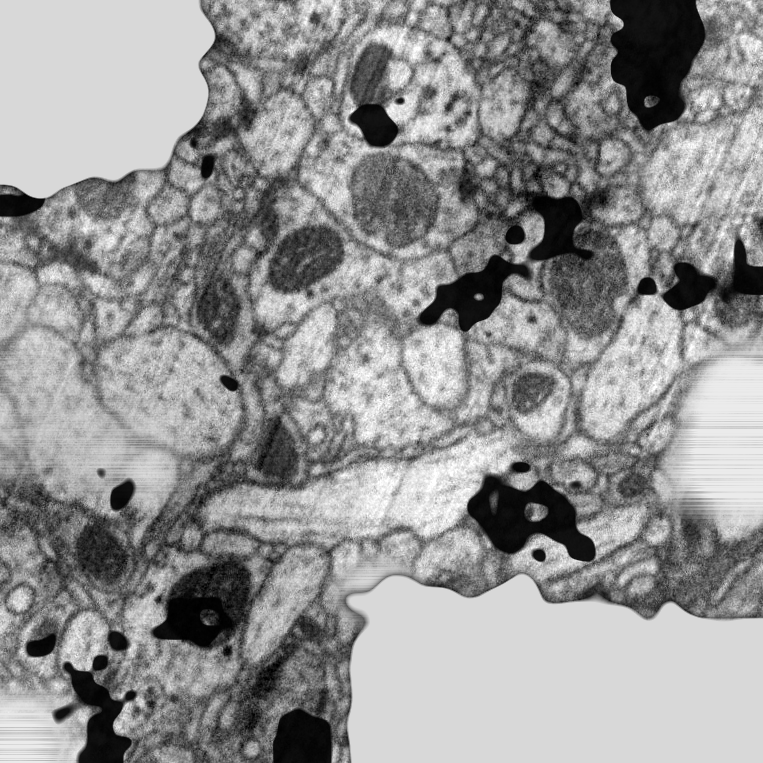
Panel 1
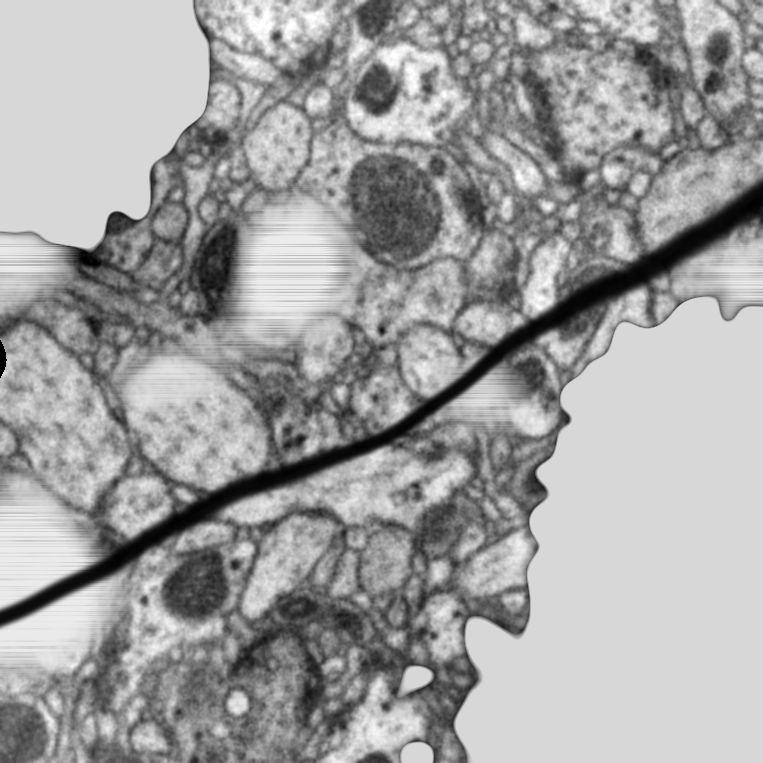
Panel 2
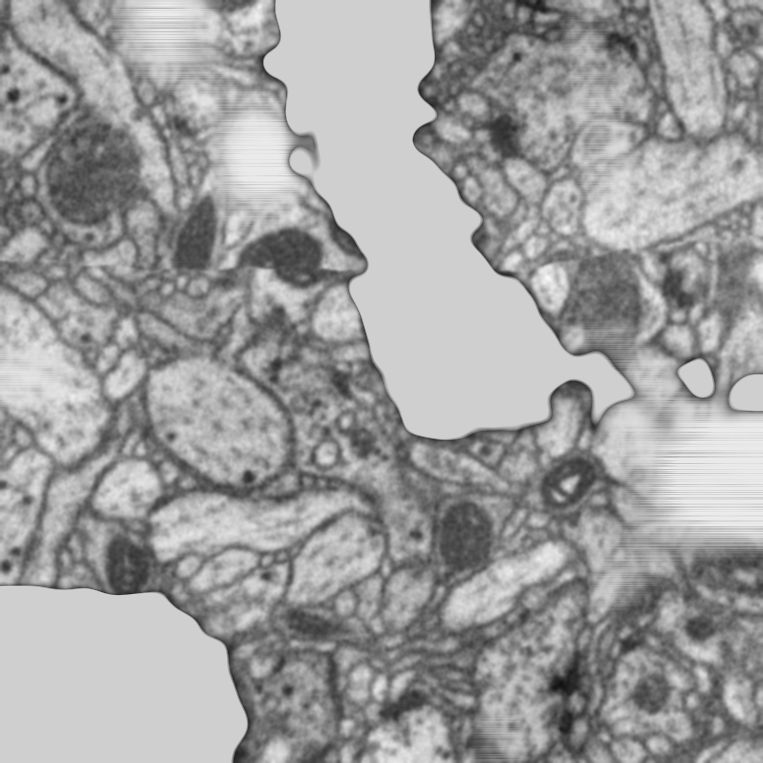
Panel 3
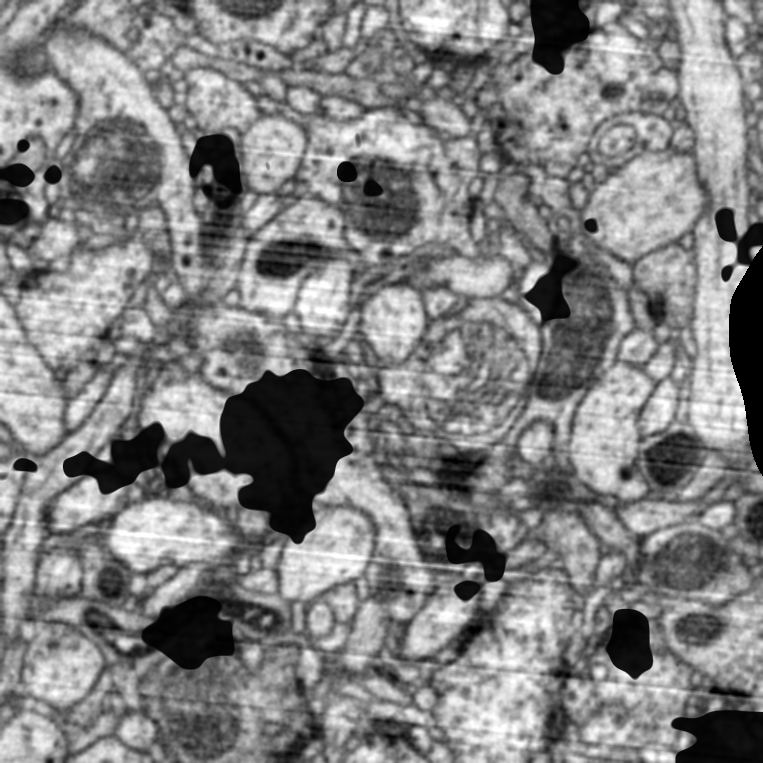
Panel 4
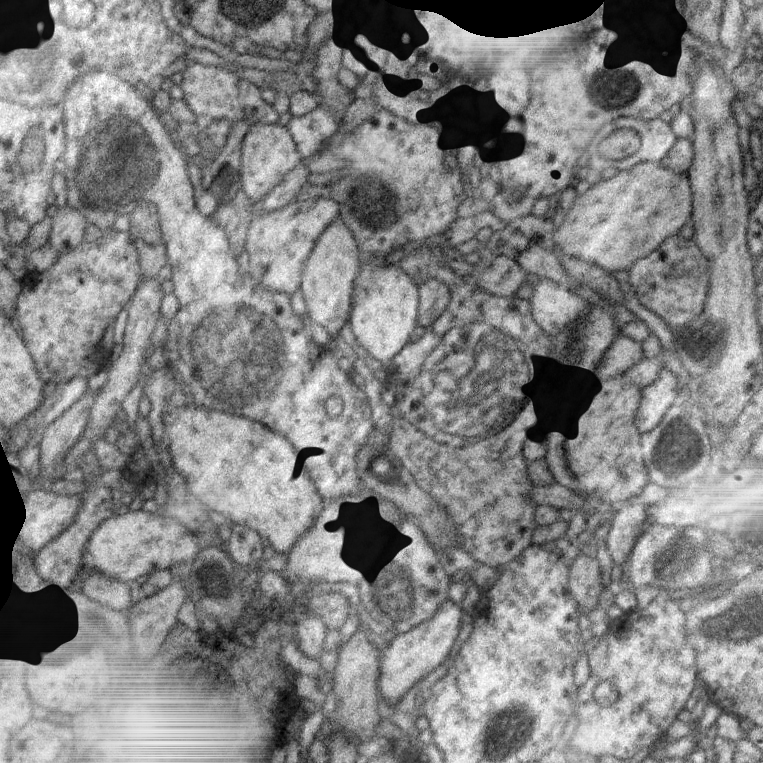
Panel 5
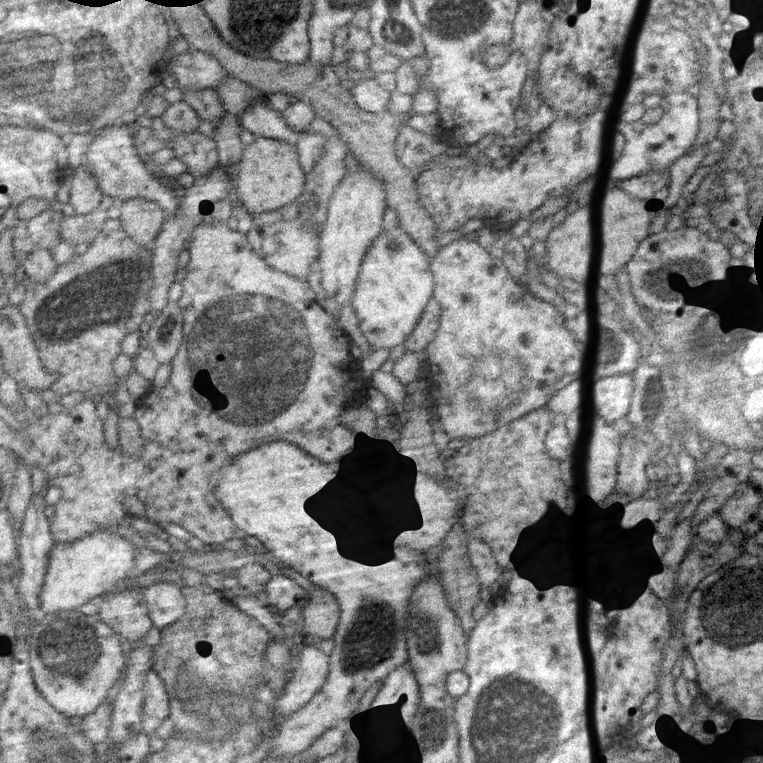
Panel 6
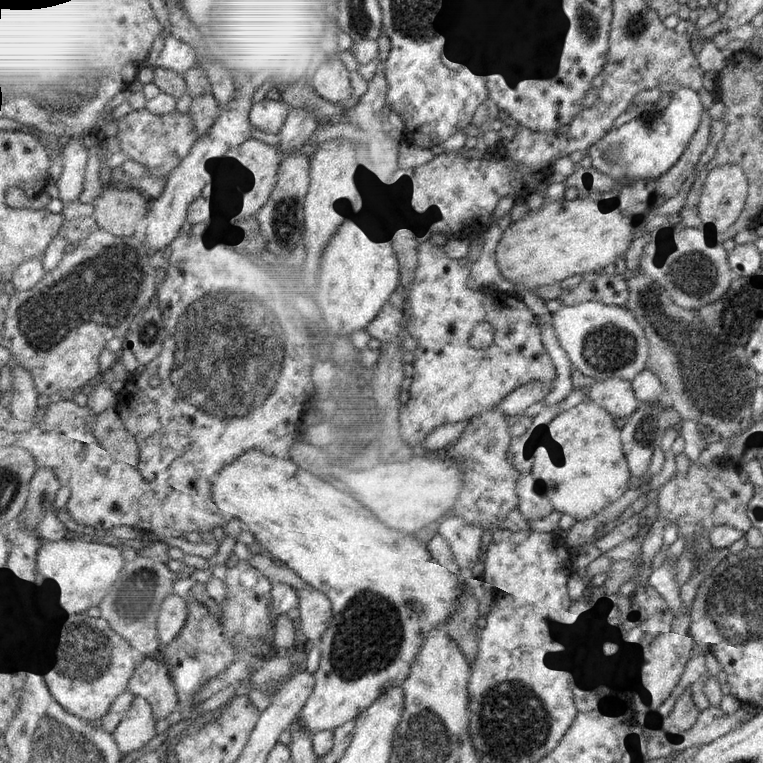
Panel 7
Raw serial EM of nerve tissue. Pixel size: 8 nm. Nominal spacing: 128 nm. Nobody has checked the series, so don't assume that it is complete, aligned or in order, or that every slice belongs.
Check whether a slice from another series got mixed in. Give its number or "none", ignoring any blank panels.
none

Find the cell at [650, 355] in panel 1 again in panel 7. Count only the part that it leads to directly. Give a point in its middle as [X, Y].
[579, 461]

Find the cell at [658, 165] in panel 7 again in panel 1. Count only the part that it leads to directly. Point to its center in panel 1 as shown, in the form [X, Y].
[613, 154]

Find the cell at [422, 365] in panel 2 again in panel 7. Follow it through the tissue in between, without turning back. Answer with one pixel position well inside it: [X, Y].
[360, 272]

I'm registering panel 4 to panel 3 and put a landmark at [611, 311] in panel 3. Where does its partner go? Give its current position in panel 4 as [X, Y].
[592, 312]

